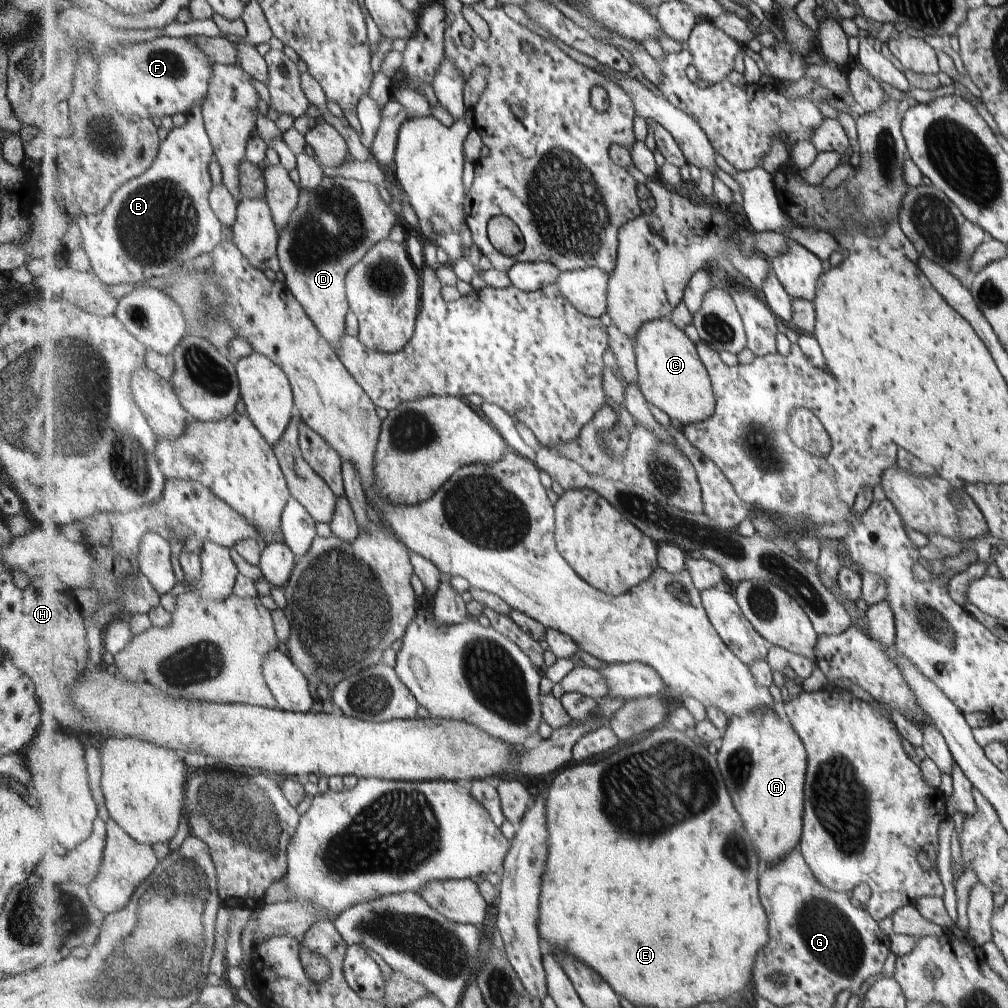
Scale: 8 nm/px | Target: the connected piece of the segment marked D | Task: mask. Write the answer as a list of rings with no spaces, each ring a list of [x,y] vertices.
[[[326,176],[315,190],[303,189],[300,192],[298,206],[291,215],[290,223],[280,232],[277,257],[285,282],[335,350],[340,350],[342,336],[347,334],[346,316],[350,304],[346,295],[346,274],[380,240],[389,238],[397,218],[399,216],[393,212],[385,192],[373,182]]]

